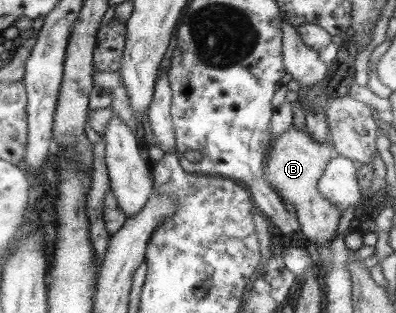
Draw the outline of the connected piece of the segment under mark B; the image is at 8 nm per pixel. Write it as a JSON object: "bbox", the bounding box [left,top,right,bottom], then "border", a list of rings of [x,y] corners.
{"bbox":[263,125,343,274],"border":[[[292,125],[272,142],[263,174],[271,184],[272,190],[276,191],[283,201],[288,200],[296,209],[296,219],[301,225],[300,231],[308,241],[317,246],[314,257],[318,258],[318,266],[325,268],[326,274],[332,260],[330,246],[337,236],[339,220],[343,212],[326,201],[324,195],[318,190],[318,181],[322,178],[328,163],[338,155],[339,152],[334,148],[330,137],[325,143],[321,143],[314,140],[308,130],[298,129]]]}

